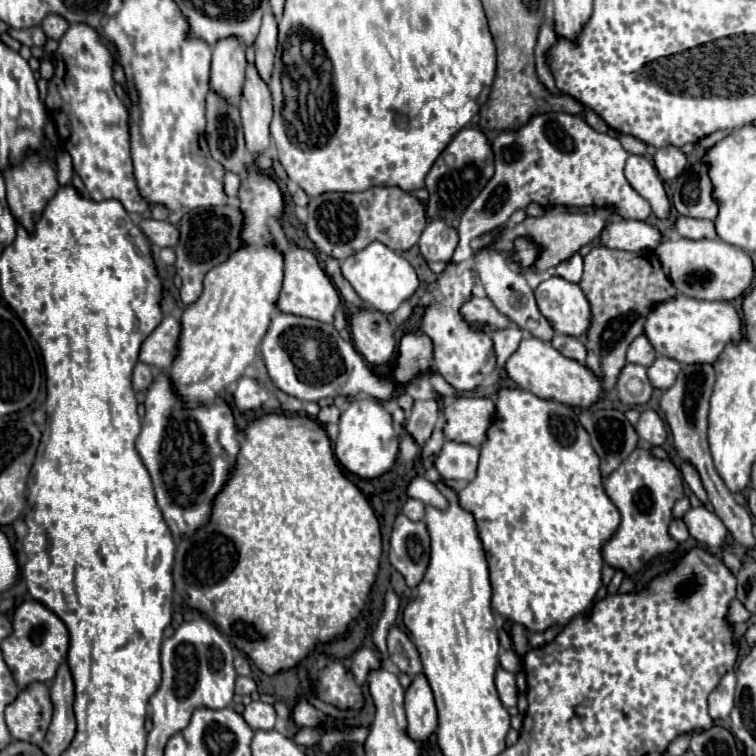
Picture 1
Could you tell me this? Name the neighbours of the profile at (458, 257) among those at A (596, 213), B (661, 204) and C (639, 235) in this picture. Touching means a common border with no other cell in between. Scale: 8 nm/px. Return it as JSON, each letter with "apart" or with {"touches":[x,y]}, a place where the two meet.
{"A":{"touches":[586,205]},"B":{"touches":[633,187]},"C":{"touches":[631,219]}}

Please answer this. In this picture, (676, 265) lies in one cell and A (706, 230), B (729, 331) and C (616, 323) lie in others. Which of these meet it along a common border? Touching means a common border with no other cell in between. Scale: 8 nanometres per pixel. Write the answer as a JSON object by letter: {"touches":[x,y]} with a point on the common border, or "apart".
{"A":{"touches":[698,239]},"B":{"touches":[702,299]},"C":{"touches":[665,271]}}

